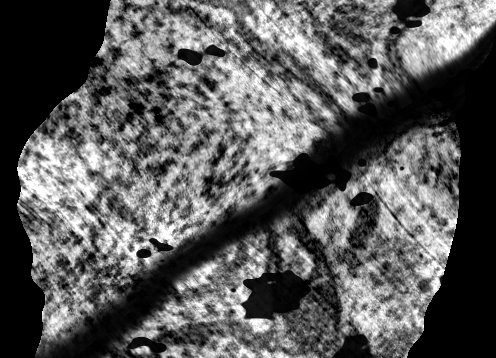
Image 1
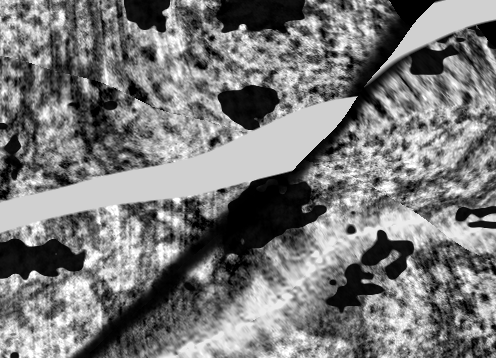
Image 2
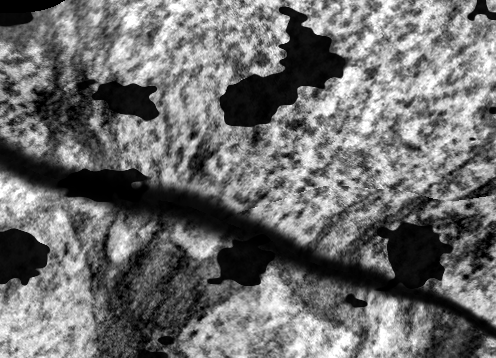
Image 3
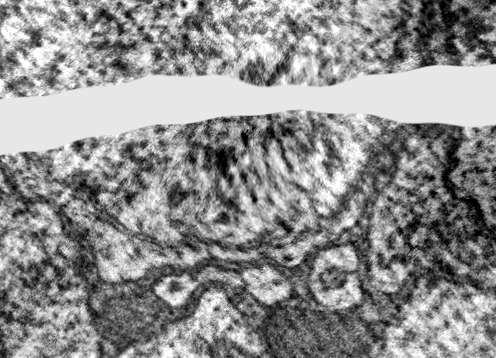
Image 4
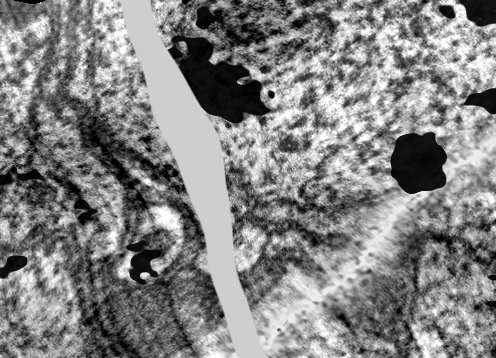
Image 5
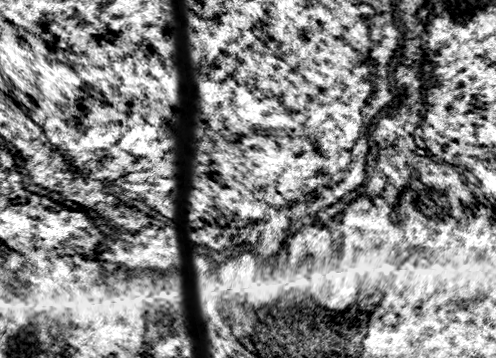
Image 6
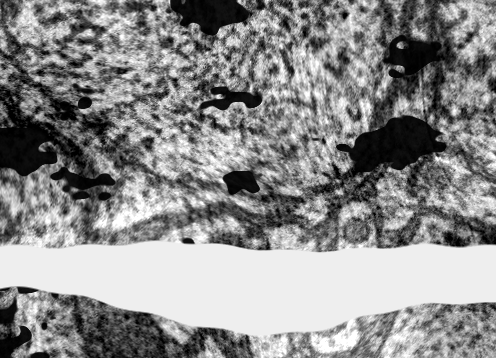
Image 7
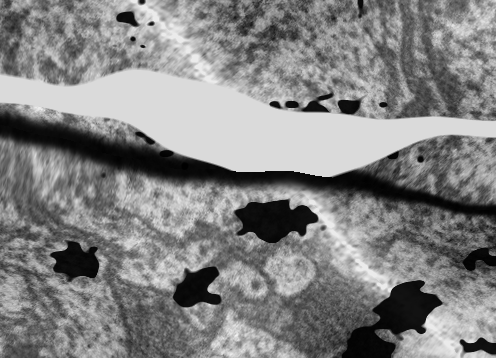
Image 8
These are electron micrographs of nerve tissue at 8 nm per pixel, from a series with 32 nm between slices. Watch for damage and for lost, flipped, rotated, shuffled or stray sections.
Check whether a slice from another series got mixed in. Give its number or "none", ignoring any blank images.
none

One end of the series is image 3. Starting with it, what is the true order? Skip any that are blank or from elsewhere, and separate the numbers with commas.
3, 8, 6, 7, 2, 1, 5, 4

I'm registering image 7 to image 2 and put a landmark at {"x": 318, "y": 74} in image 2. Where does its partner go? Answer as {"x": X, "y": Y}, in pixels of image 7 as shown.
{"x": 233, "y": 52}

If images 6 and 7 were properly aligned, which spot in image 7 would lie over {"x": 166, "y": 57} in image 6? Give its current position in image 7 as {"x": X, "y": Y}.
{"x": 180, "y": 45}

